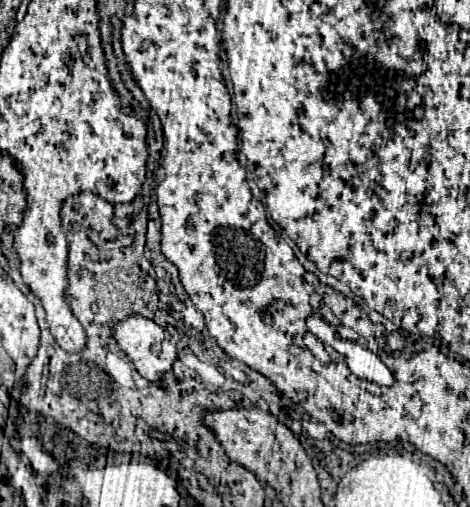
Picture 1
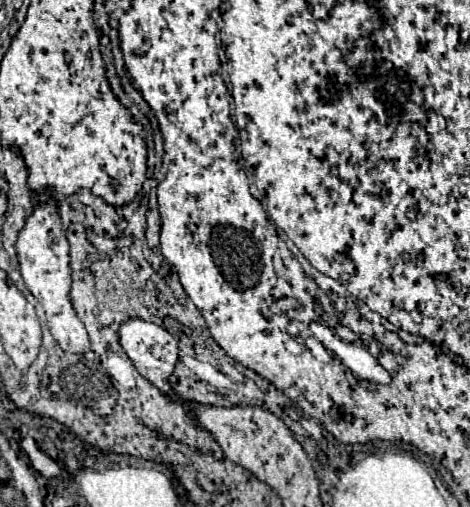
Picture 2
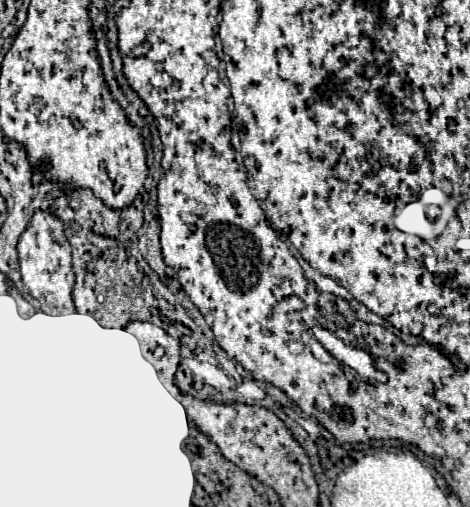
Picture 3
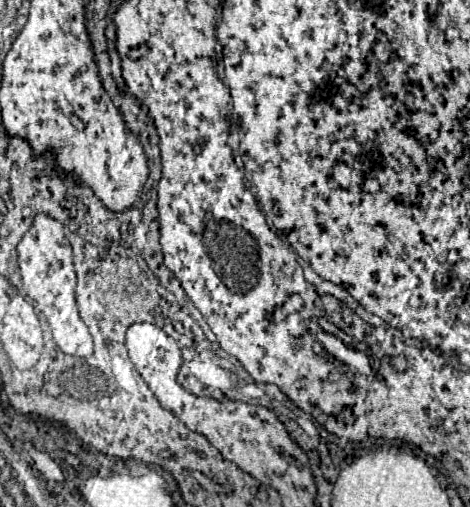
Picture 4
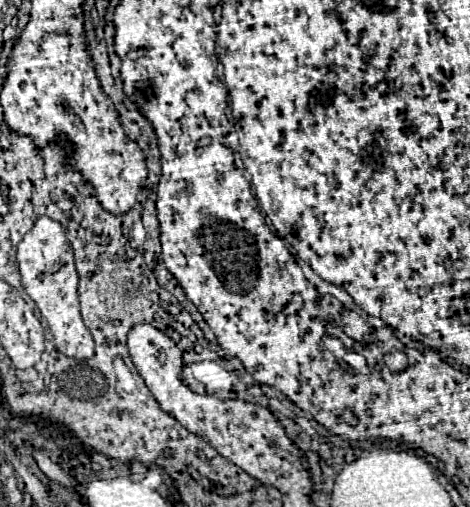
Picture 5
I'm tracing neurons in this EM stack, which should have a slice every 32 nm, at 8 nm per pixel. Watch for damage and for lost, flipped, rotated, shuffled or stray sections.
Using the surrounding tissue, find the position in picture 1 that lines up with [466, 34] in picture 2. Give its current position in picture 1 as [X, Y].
[466, 34]

